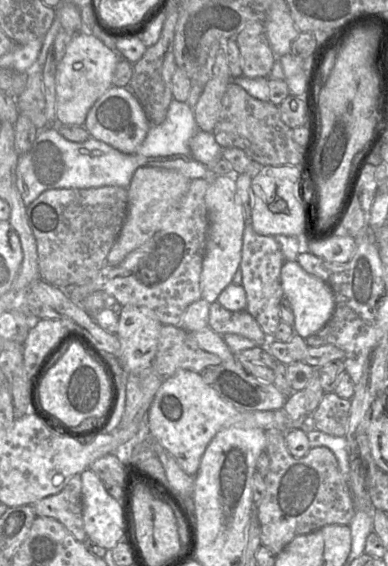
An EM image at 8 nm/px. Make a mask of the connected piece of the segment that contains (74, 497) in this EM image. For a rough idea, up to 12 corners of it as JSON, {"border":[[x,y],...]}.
{"border":[[81,474],[59,493],[38,500],[37,516],[61,522],[76,540],[87,538]]}

